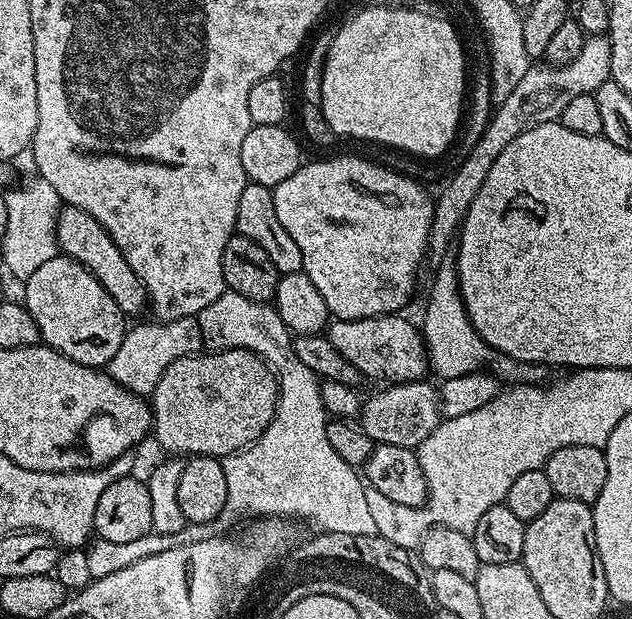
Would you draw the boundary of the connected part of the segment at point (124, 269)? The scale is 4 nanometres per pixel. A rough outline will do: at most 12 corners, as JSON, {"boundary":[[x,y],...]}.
{"boundary":[[63,205],[55,234],[113,295],[122,313],[149,298],[109,231],[81,207]]}

